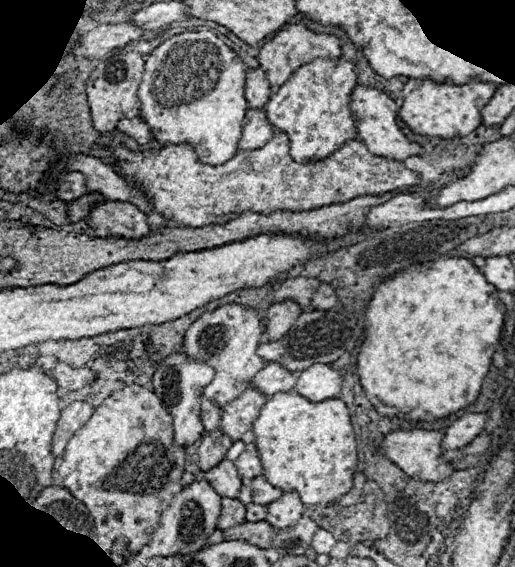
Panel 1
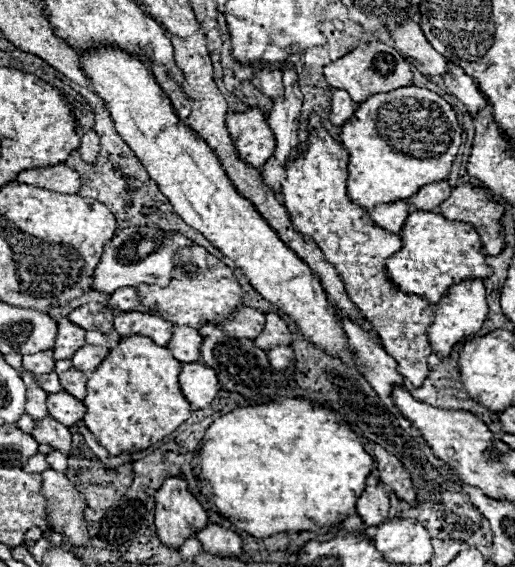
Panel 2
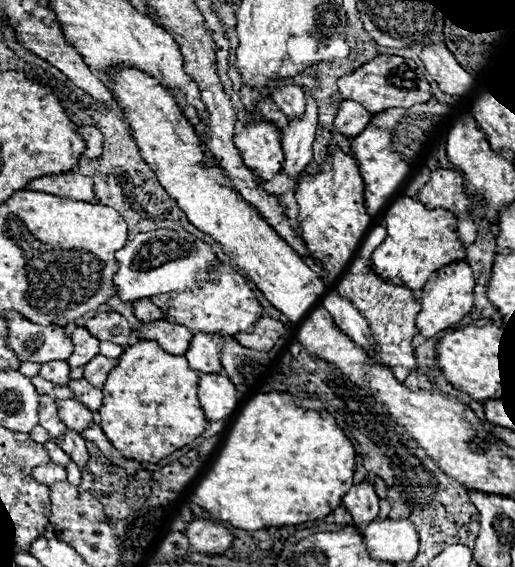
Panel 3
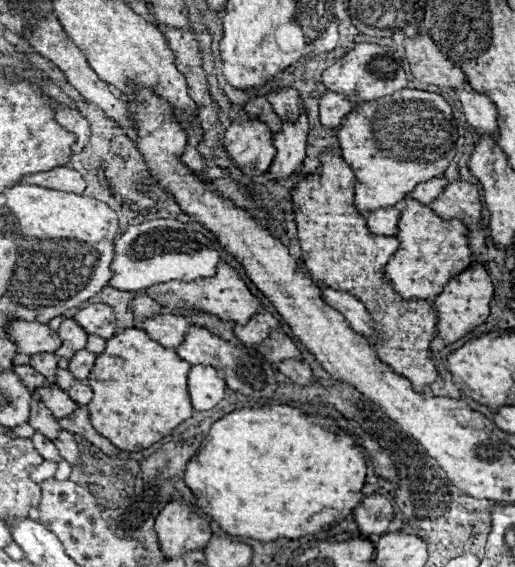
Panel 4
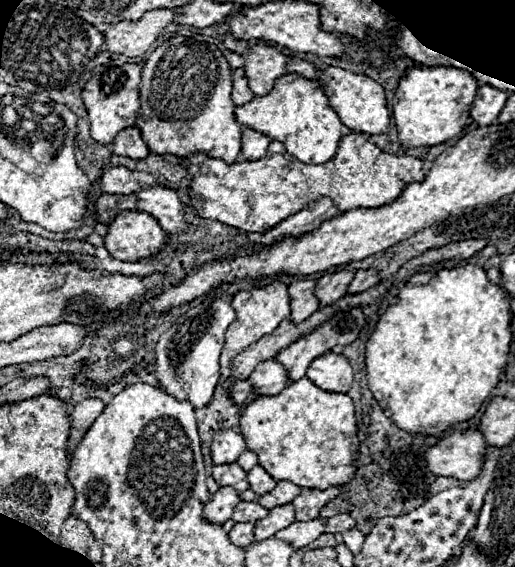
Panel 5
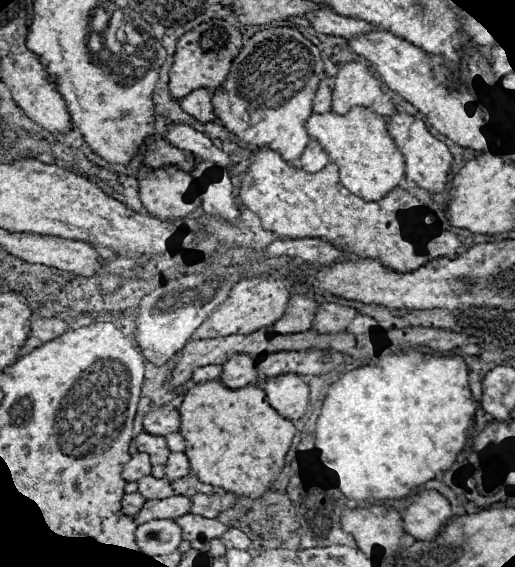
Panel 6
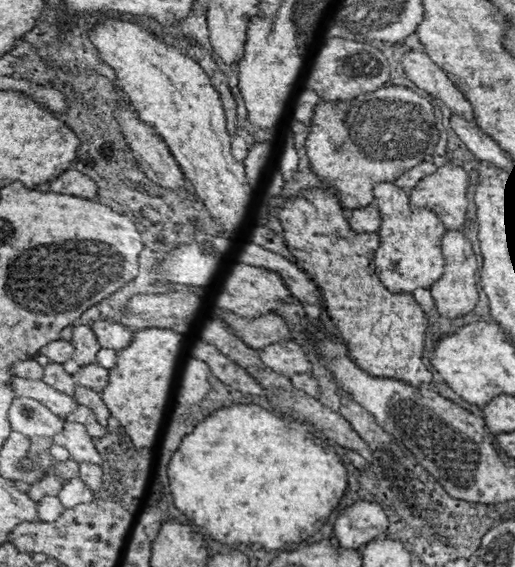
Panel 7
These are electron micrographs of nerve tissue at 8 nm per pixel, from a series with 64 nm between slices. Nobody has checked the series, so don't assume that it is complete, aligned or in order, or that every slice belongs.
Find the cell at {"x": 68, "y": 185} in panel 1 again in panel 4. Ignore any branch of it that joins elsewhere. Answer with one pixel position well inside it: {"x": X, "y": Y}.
{"x": 286, "y": 101}

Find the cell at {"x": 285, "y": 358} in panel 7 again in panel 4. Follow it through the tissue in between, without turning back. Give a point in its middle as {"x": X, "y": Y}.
{"x": 278, "y": 347}

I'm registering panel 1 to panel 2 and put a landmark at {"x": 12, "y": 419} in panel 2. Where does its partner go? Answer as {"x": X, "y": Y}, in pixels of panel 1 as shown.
{"x": 271, "y": 564}

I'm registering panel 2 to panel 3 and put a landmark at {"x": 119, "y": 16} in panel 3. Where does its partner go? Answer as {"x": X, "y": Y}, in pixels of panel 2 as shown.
{"x": 113, "y": 12}

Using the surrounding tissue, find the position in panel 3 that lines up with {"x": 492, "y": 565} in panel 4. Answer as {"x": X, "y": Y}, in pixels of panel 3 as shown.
{"x": 482, "y": 558}

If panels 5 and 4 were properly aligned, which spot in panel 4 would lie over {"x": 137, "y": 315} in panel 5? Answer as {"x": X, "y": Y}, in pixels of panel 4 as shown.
{"x": 179, "y": 187}

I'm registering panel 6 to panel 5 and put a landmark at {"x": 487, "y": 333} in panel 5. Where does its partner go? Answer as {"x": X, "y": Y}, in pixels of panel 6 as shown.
{"x": 444, "y": 426}

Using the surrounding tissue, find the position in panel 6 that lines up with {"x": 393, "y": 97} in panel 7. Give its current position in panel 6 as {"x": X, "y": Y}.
{"x": 257, "y": 47}

